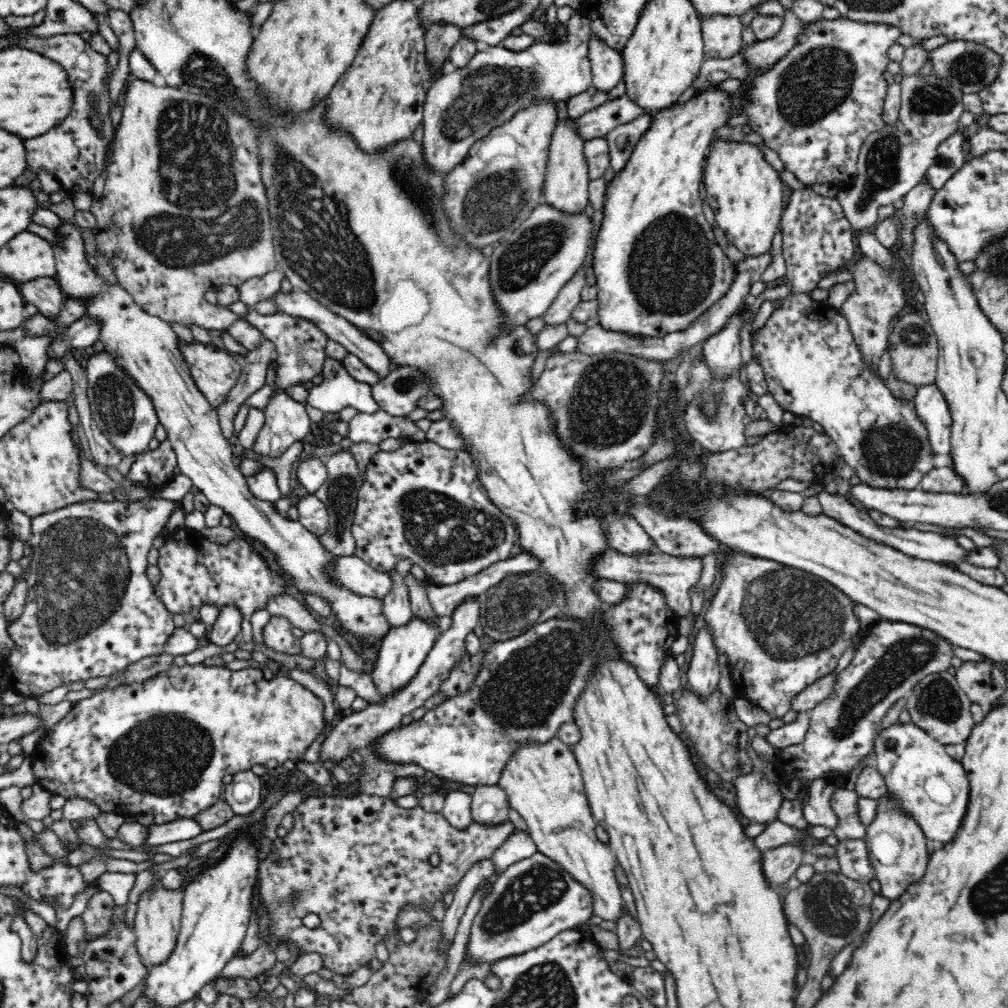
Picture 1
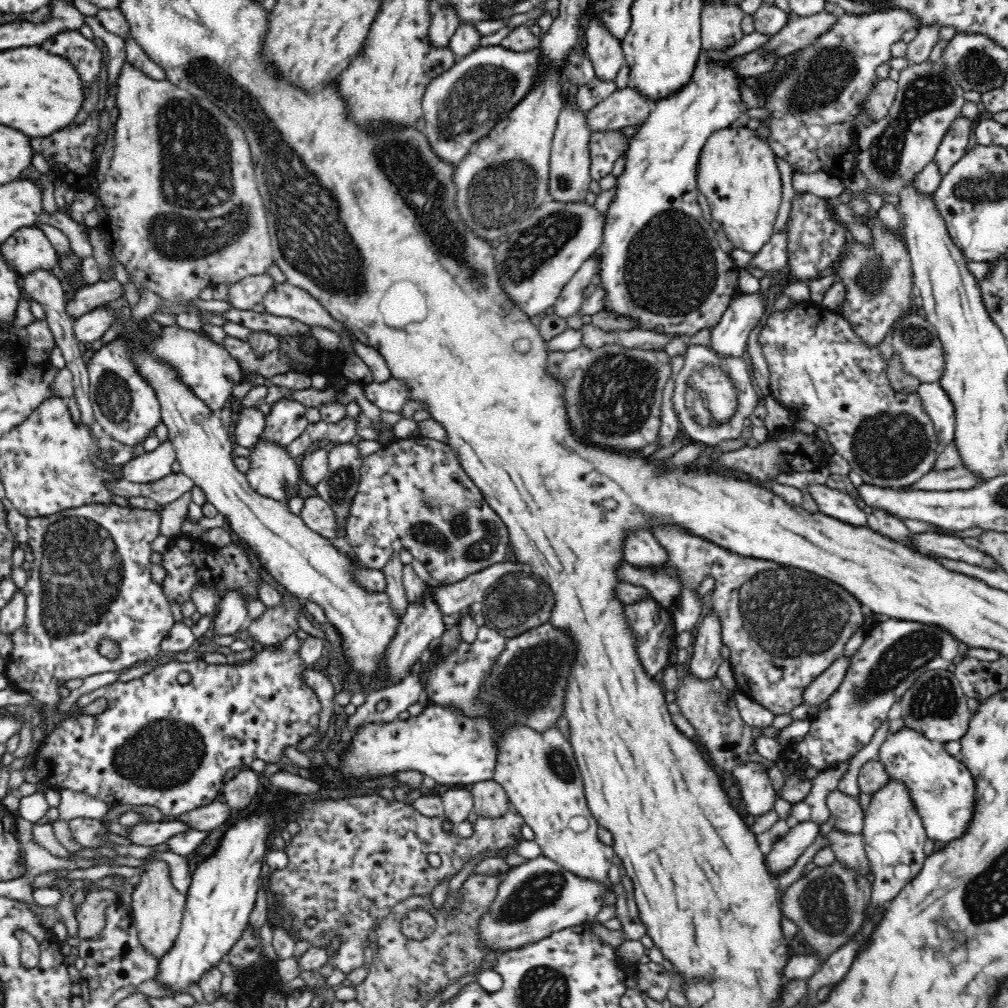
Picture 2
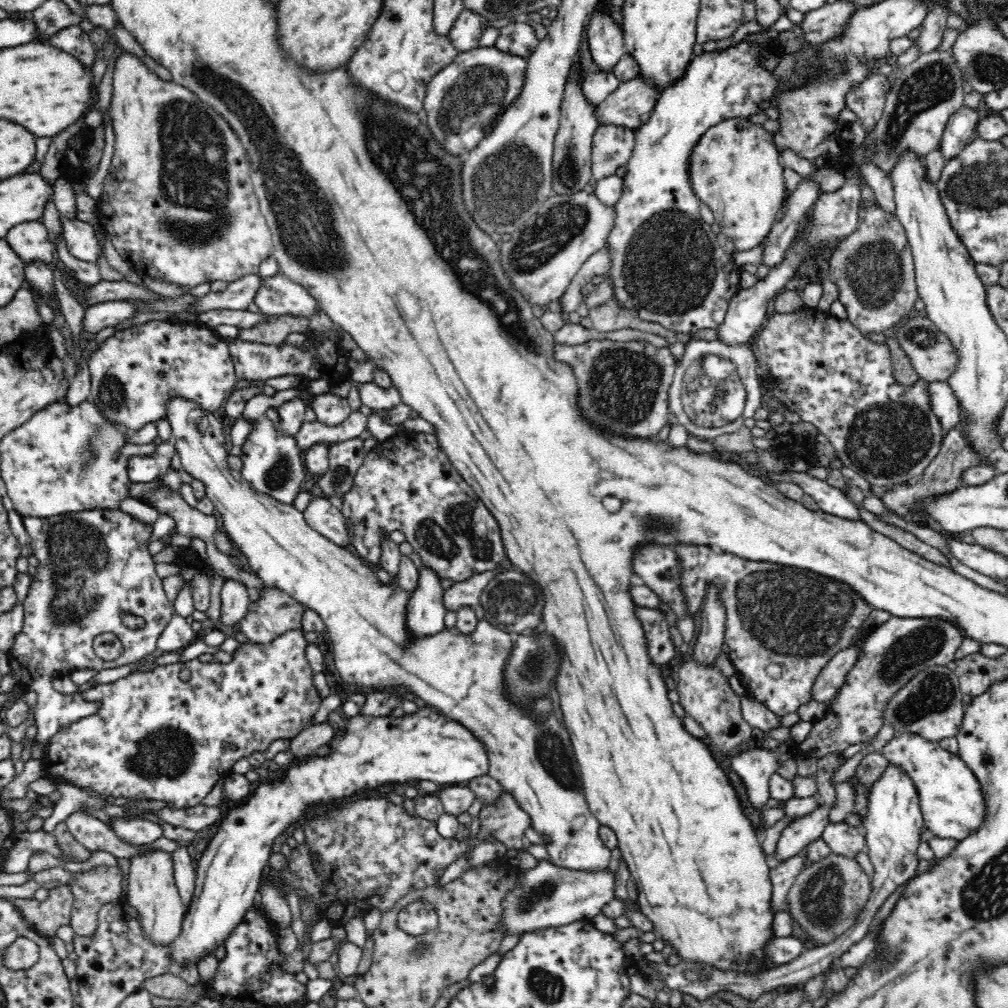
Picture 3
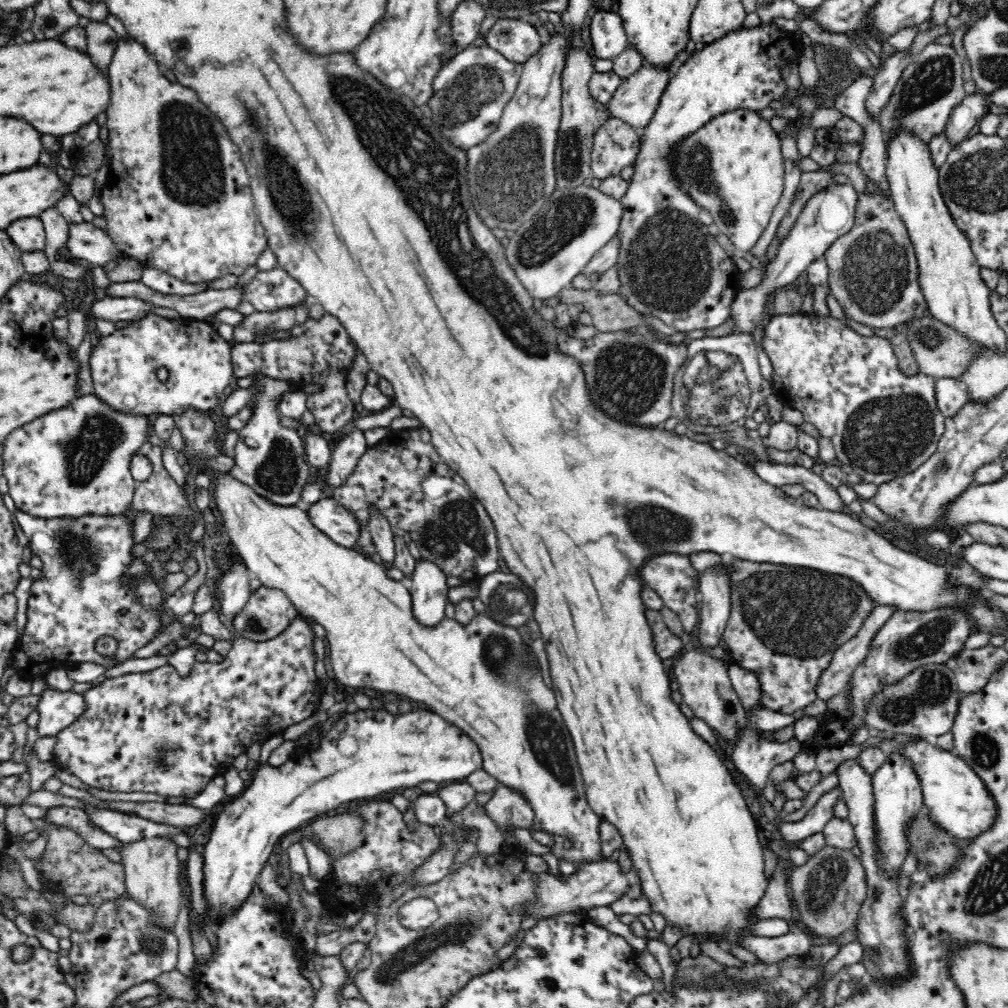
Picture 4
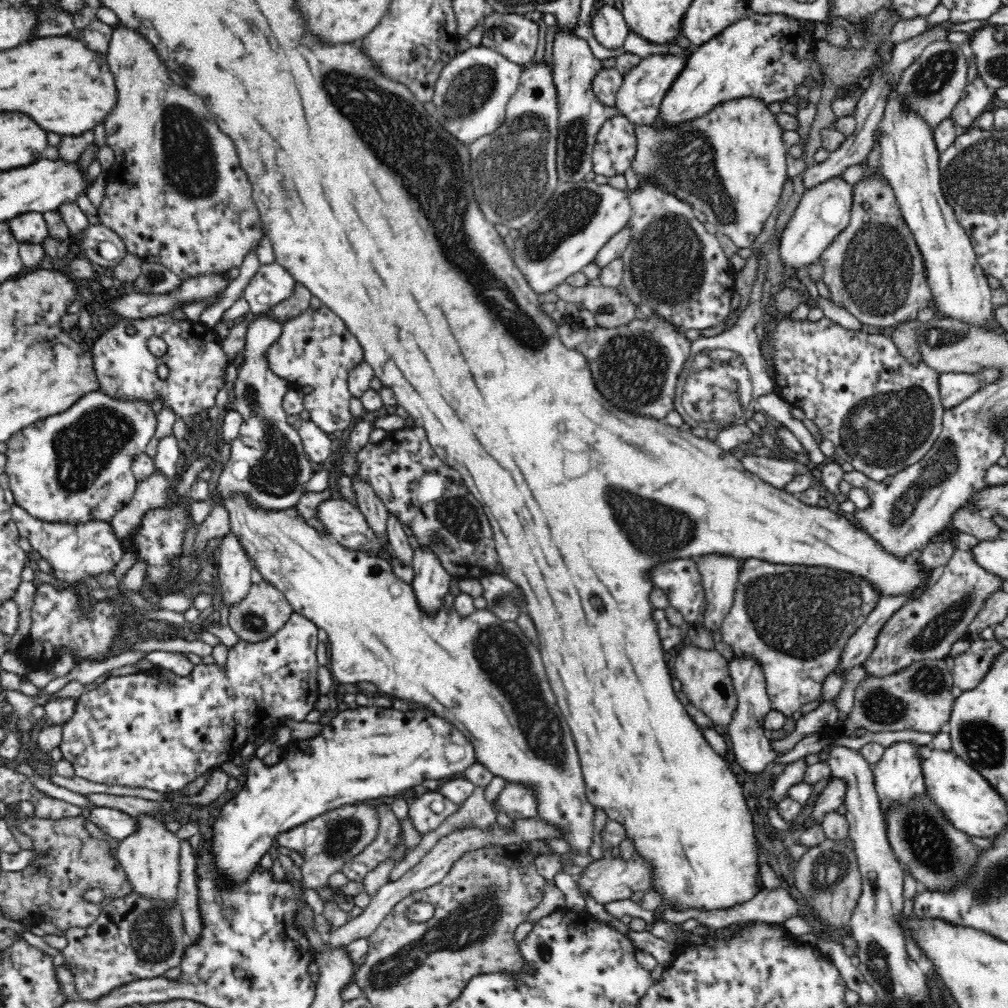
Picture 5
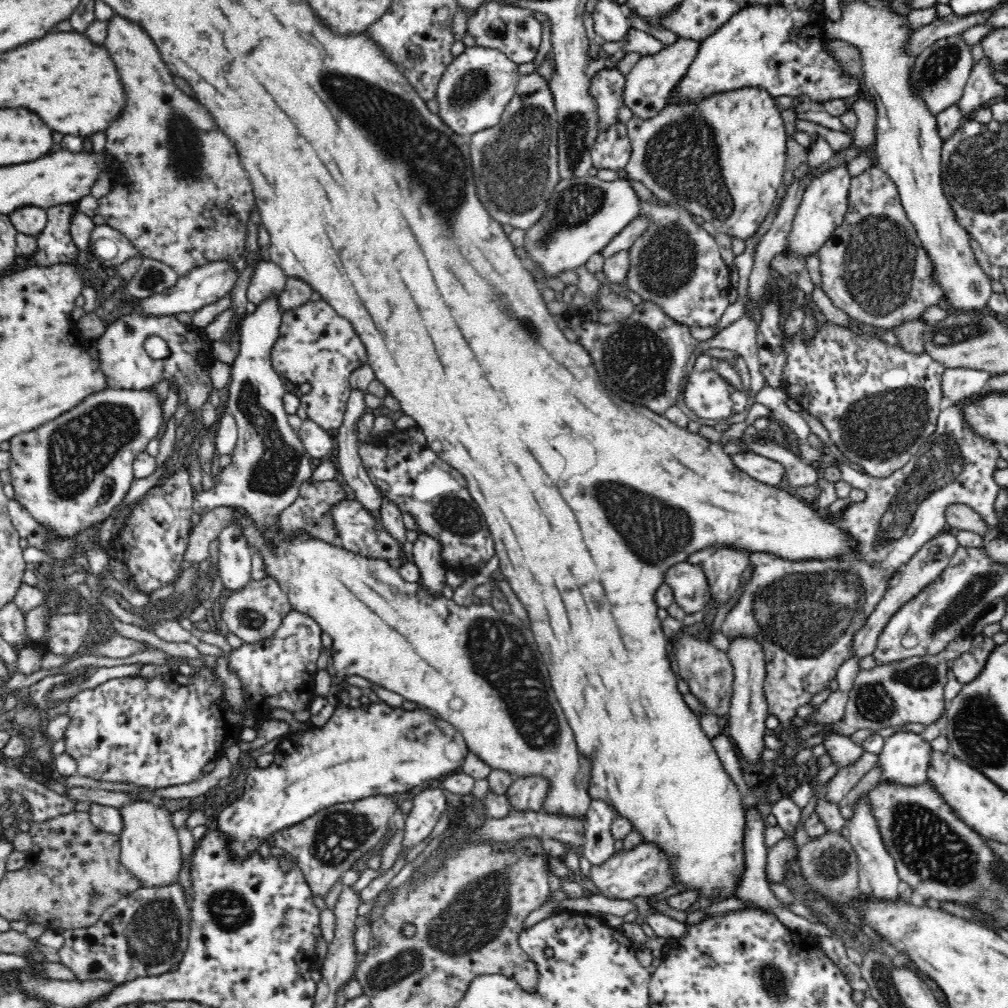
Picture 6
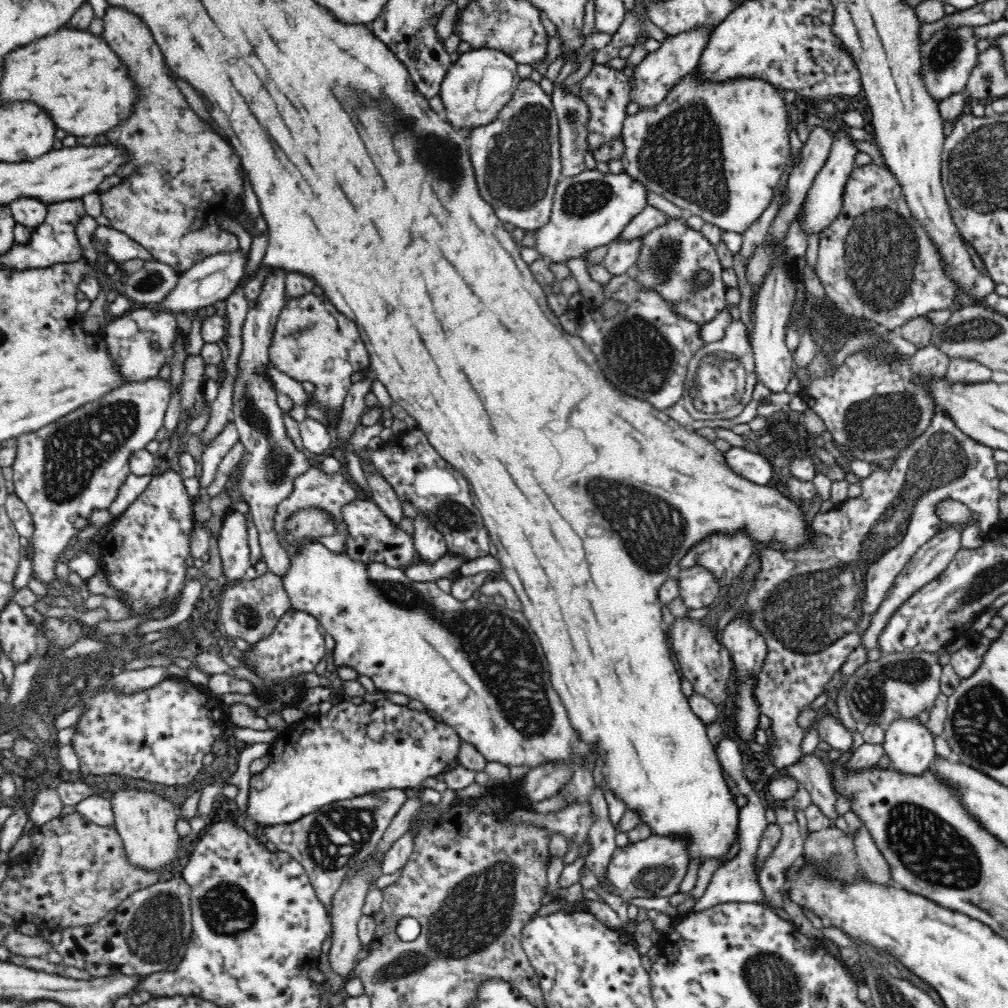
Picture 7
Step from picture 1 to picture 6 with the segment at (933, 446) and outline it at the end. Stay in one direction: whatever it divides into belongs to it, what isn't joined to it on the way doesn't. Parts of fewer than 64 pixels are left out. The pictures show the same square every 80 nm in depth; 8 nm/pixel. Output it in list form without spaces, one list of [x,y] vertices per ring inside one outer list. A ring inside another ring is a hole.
[[[949,368],[943,372],[941,389],[943,398],[953,405],[968,397],[974,397],[988,386],[994,374],[984,370]]]

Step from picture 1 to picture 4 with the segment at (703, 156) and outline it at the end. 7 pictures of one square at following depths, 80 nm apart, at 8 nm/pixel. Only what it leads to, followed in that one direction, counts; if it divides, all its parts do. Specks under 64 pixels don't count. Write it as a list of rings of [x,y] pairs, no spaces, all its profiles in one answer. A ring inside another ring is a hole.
[[[763,23],[757,29],[736,29],[724,38],[706,44],[702,50],[696,50],[685,60],[678,73],[670,77],[656,112],[645,127],[637,129],[626,121],[610,117],[596,131],[591,153],[593,177],[602,181],[620,175],[627,166],[634,169],[628,189],[619,200],[624,213],[614,234],[620,241],[616,264],[620,282],[617,293],[644,318],[660,318],[664,324],[686,333],[716,328],[728,320],[731,302],[740,290],[741,273],[732,257],[708,231],[709,226],[700,221],[701,208],[688,196],[688,191],[682,189],[680,179],[674,173],[676,154],[680,143],[722,113],[738,109],[758,112],[772,100],[779,100],[787,89],[780,77],[780,68],[784,68],[784,64],[797,62],[799,56],[800,42],[795,33],[779,30],[769,23]]]

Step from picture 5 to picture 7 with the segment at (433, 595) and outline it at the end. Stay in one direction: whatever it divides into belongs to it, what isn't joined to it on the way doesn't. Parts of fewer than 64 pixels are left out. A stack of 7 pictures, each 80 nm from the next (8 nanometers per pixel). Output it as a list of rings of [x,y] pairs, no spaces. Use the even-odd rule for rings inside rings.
[[[418,515],[413,523],[413,543],[417,562],[431,565],[448,553],[444,535],[441,535],[434,525],[428,525],[424,515]]]

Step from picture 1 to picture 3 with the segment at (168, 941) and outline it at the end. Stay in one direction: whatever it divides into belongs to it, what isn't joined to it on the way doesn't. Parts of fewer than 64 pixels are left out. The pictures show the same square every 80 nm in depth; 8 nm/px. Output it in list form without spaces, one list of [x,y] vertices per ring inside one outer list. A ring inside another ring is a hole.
[[[156,850],[130,859],[126,900],[138,913],[138,922],[148,941],[158,947],[170,947],[181,931],[186,912],[184,900],[175,885],[170,853]]]

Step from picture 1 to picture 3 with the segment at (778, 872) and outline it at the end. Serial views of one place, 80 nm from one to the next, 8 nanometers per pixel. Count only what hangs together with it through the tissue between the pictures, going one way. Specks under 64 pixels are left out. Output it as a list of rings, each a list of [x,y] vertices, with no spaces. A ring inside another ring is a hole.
[[[820,805],[812,814],[792,820],[782,830],[776,844],[774,857],[777,862],[787,861],[793,856],[800,855],[811,842],[820,839],[829,823],[828,814],[829,808]]]

